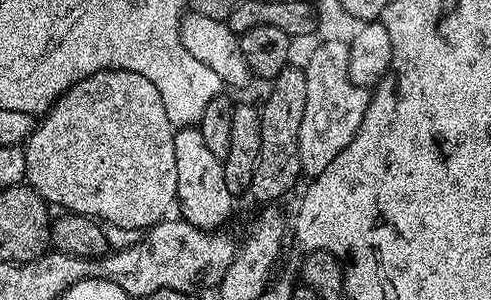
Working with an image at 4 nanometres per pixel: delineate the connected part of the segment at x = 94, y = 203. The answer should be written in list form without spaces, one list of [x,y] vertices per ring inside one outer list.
[[[104,70],[76,82],[63,96],[58,97],[58,101],[37,121],[34,133],[24,145],[26,153],[26,175],[30,187],[35,188],[44,199],[47,205],[58,210],[75,212],[81,216],[90,216],[92,219],[101,222],[103,225],[111,224],[121,228],[137,228],[139,230],[149,230],[154,225],[167,219],[166,212],[171,207],[175,207],[177,201],[177,176],[176,176],[176,146],[174,145],[174,133],[176,129],[172,122],[168,122],[168,114],[164,110],[164,102],[160,98],[160,90],[152,86],[144,74],[136,74],[128,70]]]

